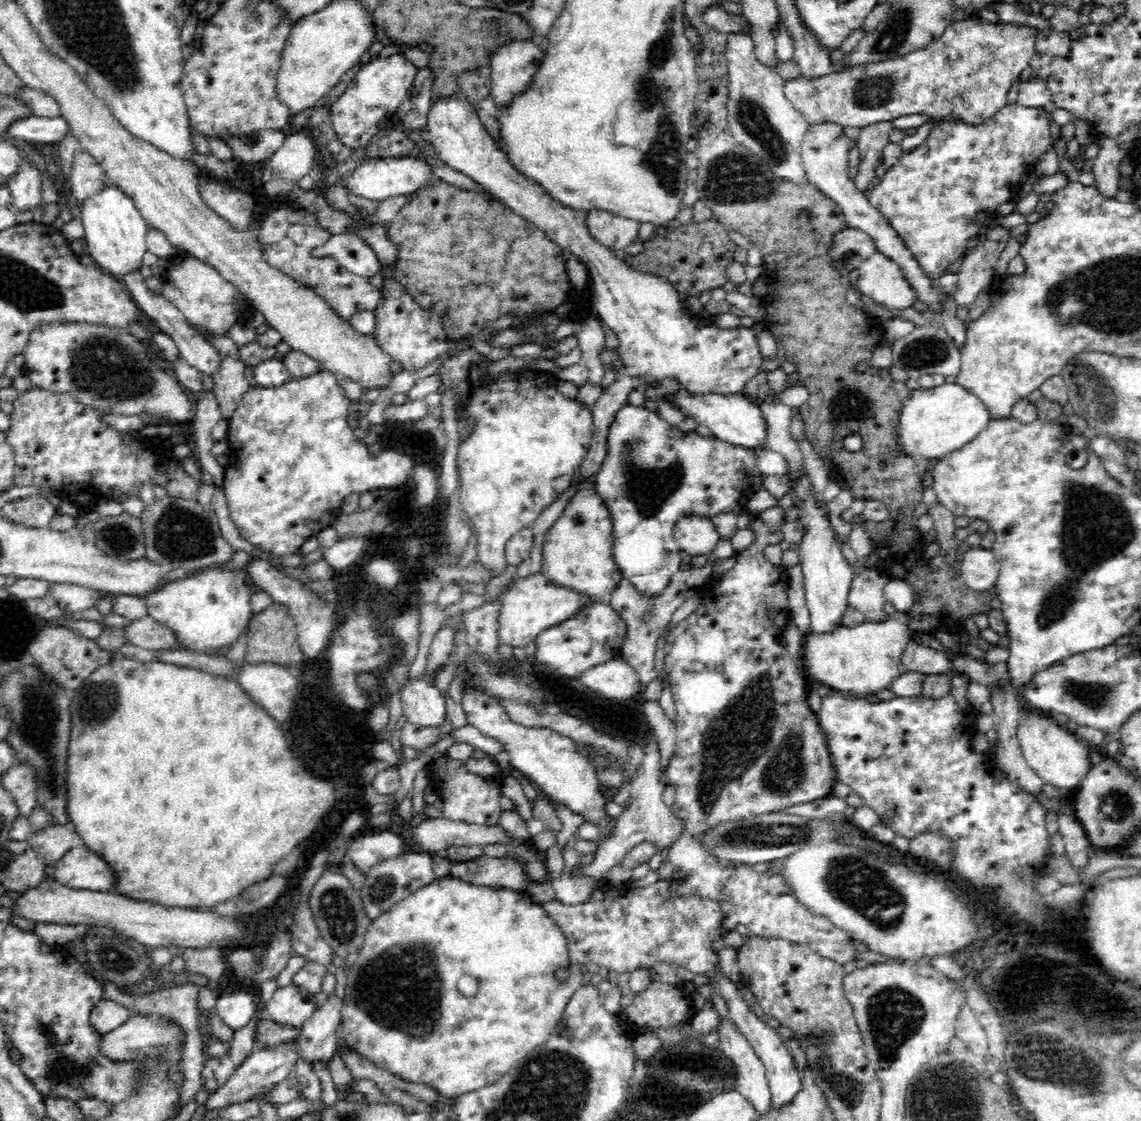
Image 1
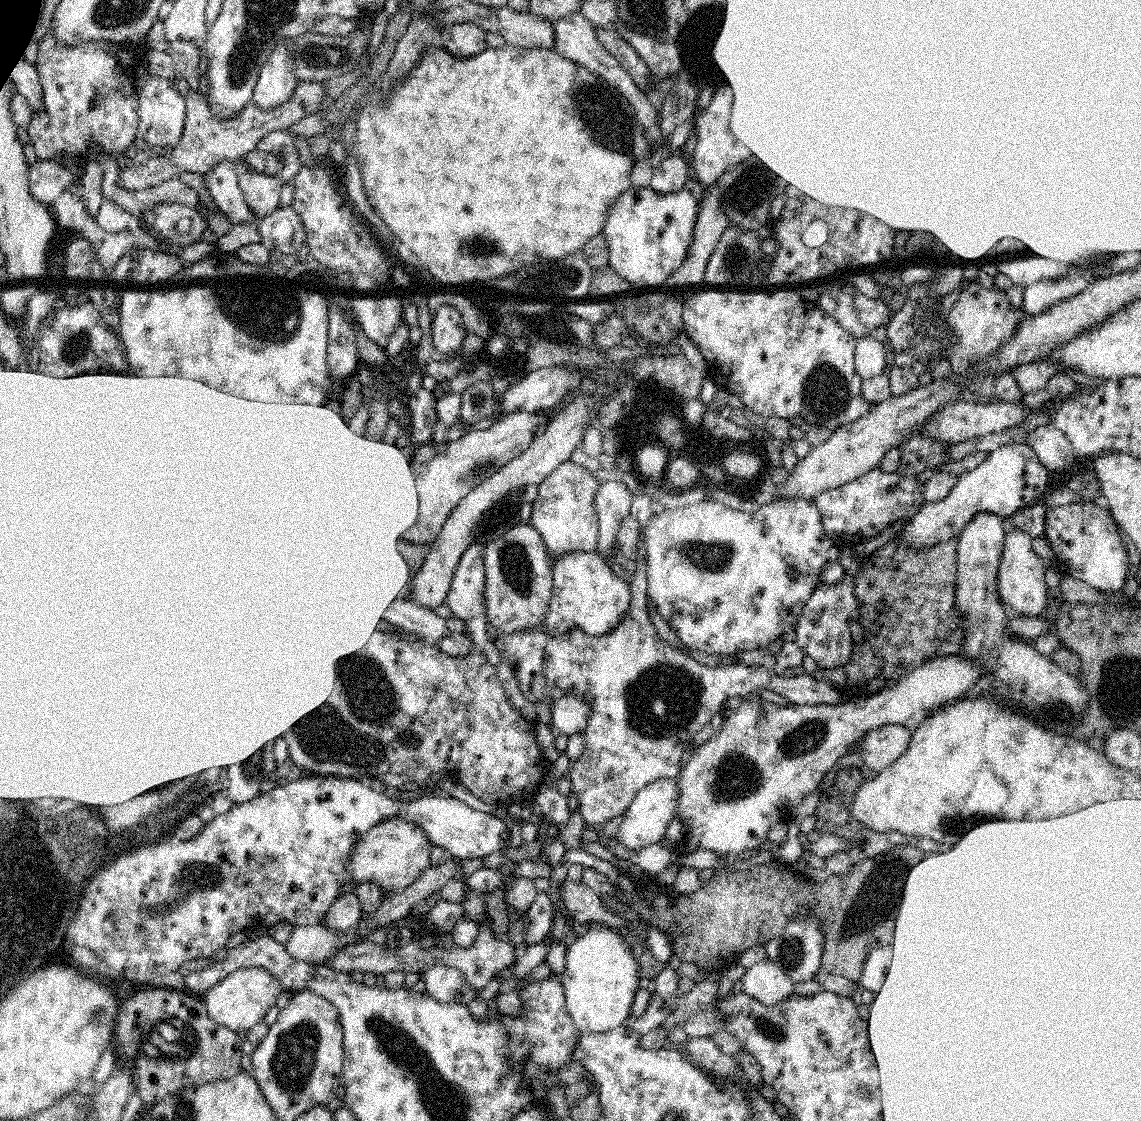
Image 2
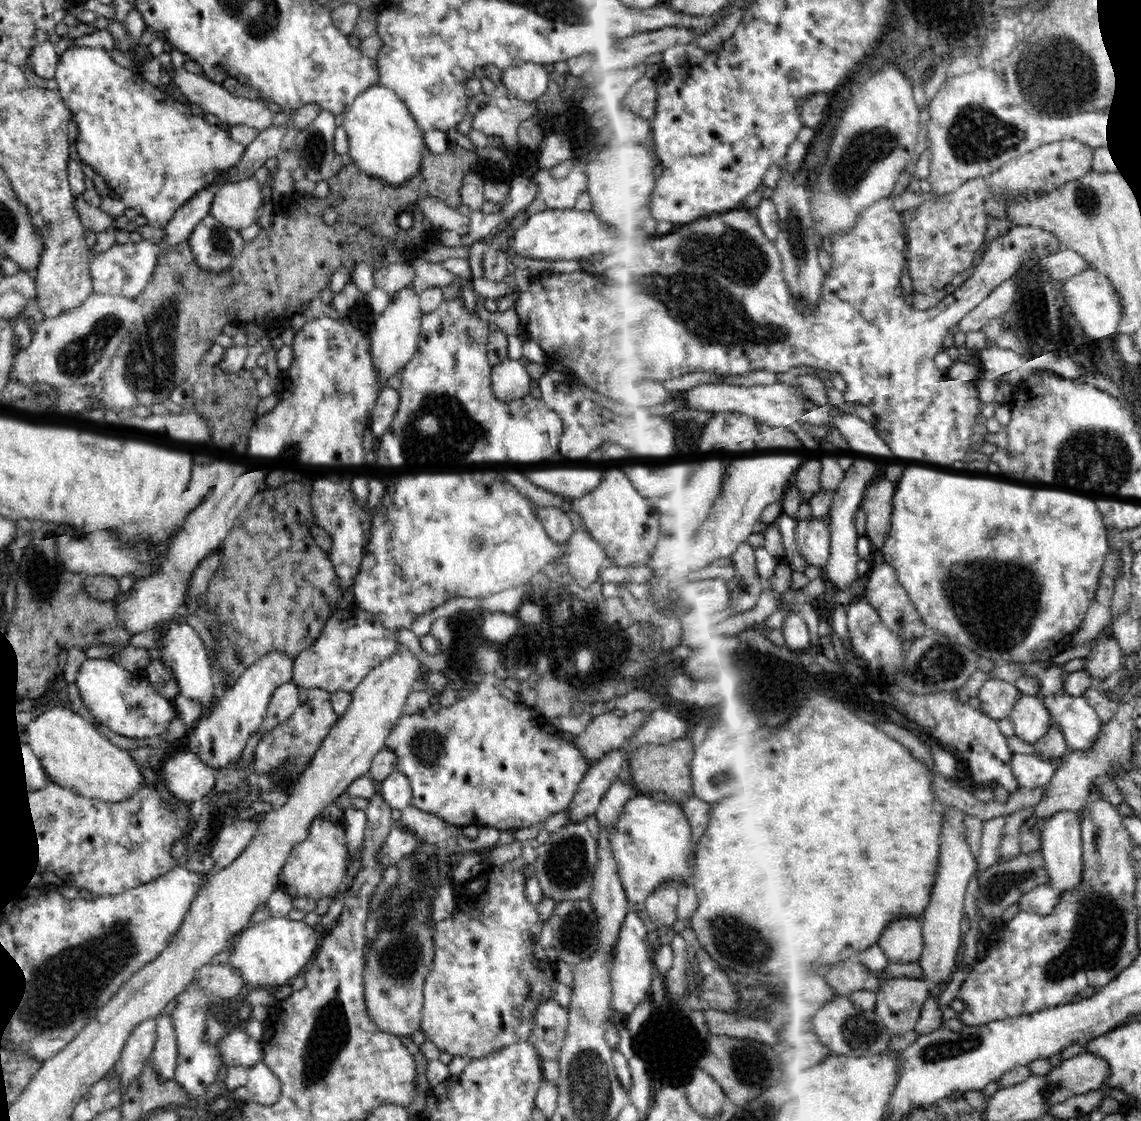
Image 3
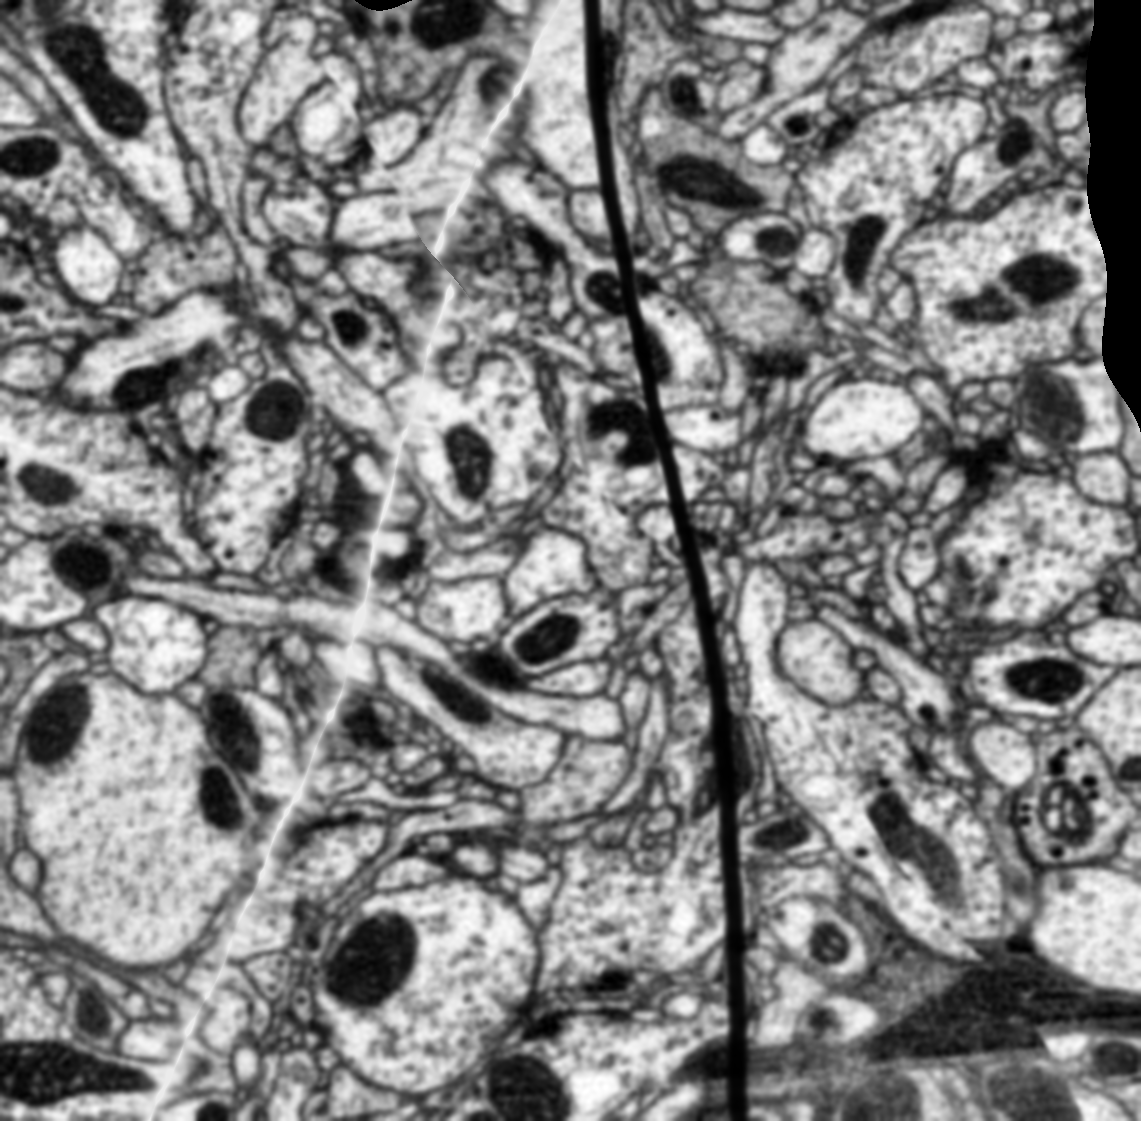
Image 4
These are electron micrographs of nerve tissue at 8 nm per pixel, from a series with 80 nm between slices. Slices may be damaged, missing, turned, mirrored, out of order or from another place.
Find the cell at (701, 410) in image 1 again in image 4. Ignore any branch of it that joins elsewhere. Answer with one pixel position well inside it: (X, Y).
(711, 429)

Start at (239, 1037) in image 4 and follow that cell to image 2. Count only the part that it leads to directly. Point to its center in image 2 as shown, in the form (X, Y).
(262, 192)

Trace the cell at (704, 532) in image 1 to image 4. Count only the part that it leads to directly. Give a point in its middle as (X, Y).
(660, 523)

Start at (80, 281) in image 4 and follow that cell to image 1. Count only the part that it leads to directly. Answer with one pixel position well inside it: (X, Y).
(114, 232)

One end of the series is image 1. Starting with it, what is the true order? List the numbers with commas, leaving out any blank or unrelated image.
1, 3, 2, 4

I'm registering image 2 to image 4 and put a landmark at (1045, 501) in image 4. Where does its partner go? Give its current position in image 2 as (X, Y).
(465, 1118)

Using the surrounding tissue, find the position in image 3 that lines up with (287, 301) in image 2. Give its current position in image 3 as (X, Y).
(954, 601)

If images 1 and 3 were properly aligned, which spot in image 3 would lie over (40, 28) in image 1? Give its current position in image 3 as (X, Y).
(65, 1041)

